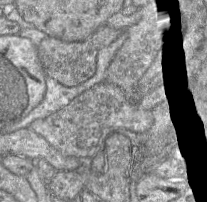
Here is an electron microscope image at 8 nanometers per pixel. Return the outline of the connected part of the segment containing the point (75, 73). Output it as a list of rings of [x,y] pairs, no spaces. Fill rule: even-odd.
[[[103,25],[83,41],[65,42],[47,36],[36,47],[38,57],[47,76],[55,79],[66,87],[77,86],[96,73],[96,57],[99,51],[109,46],[124,32],[124,30],[117,30]]]

